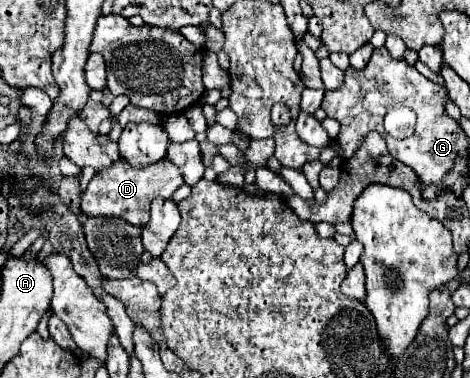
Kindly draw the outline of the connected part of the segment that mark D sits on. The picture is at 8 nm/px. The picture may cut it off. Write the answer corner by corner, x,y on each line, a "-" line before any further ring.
123,159
113,163
105,175
95,175
87,187
87,191
81,197
81,211
85,215
105,215
105,217
121,217
129,221
131,225
143,227
149,223
149,207
151,201
161,197
161,199
171,199
171,195
183,185
185,181
181,179
181,171
169,163
169,159
161,159
157,165
149,165
145,169
135,169
129,167

